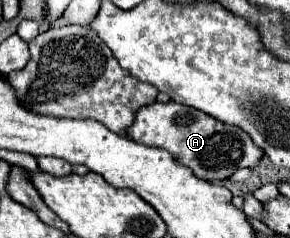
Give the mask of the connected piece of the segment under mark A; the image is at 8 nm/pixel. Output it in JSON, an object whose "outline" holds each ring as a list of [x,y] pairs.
{"outline":[[[175,101],[141,107],[135,115],[133,125],[127,129],[127,135],[137,143],[169,151],[175,161],[189,167],[193,175],[203,181],[227,179],[241,167],[255,167],[263,155],[261,149],[257,149],[253,141],[249,141],[249,135],[241,133],[241,129],[235,129],[233,125],[221,125],[221,121],[213,121],[199,109],[179,105]]]}

